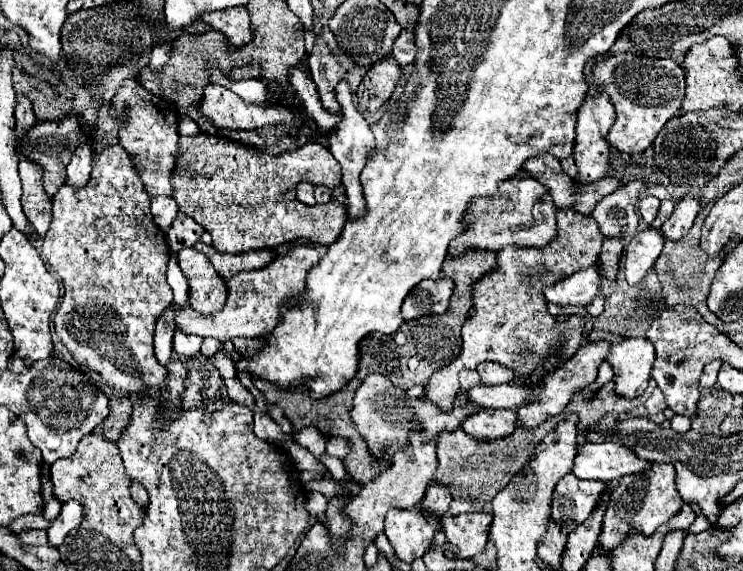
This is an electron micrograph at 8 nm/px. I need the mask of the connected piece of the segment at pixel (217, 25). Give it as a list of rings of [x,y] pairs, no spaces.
[[[244,6],[220,10],[220,12],[208,12],[204,14],[202,20],[208,22],[214,30],[226,34],[234,48],[250,42],[250,16]]]

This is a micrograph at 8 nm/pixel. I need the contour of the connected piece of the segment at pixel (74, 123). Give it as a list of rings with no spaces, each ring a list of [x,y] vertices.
[[[76,114],[68,116],[64,120],[56,120],[56,122],[38,122],[28,132],[28,138],[24,138],[20,150],[26,152],[28,158],[32,158],[34,162],[38,162],[44,168],[44,188],[46,188],[48,196],[56,194],[56,190],[66,182],[64,170],[66,170],[68,162],[72,160],[72,154],[76,152],[76,146],[80,142],[86,142],[86,136],[84,136],[80,118]]]

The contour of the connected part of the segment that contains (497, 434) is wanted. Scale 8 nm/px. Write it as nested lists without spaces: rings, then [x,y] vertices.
[[[482,408],[474,414],[470,414],[464,422],[462,428],[468,434],[474,434],[476,438],[482,440],[492,440],[492,438],[502,438],[512,434],[516,428],[516,412],[512,410],[492,410],[492,408]]]

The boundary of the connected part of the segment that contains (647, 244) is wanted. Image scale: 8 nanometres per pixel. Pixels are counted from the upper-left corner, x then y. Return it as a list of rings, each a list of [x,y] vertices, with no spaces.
[[[652,228],[638,232],[630,240],[624,254],[624,276],[630,286],[638,284],[648,274],[648,270],[654,266],[656,258],[662,252],[662,246],[664,246],[664,238],[660,230],[652,230]]]

